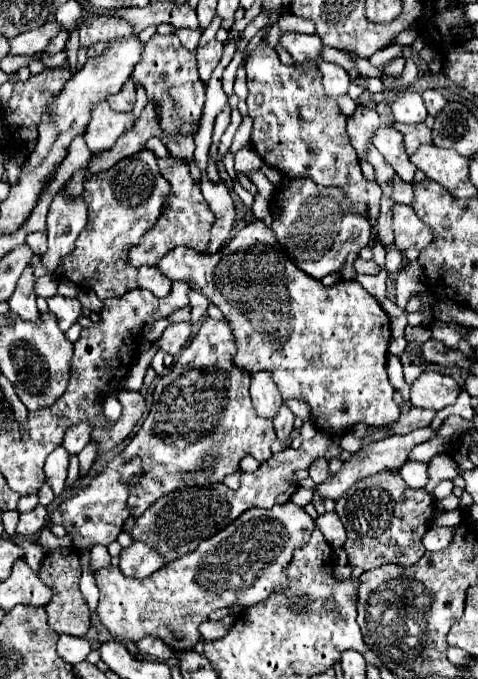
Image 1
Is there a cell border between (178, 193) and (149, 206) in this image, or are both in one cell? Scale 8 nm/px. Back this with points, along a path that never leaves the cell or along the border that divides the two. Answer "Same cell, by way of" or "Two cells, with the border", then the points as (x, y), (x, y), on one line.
Two cells, with the border (138, 244), (140, 239), (155, 225), (156, 219), (160, 216), (164, 206), (164, 197), (167, 197), (168, 194), (168, 182), (160, 175), (158, 159)

